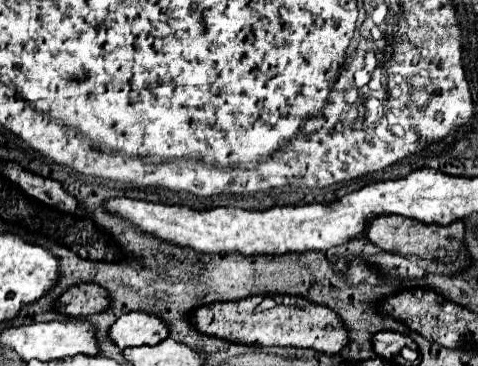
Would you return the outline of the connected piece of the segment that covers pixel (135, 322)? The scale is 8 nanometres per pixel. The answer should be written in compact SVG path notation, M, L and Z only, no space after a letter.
M132 311L116 319L116 323L108 331L108 337L120 349L154 345L168 337L168 327L158 317L142 311Z

